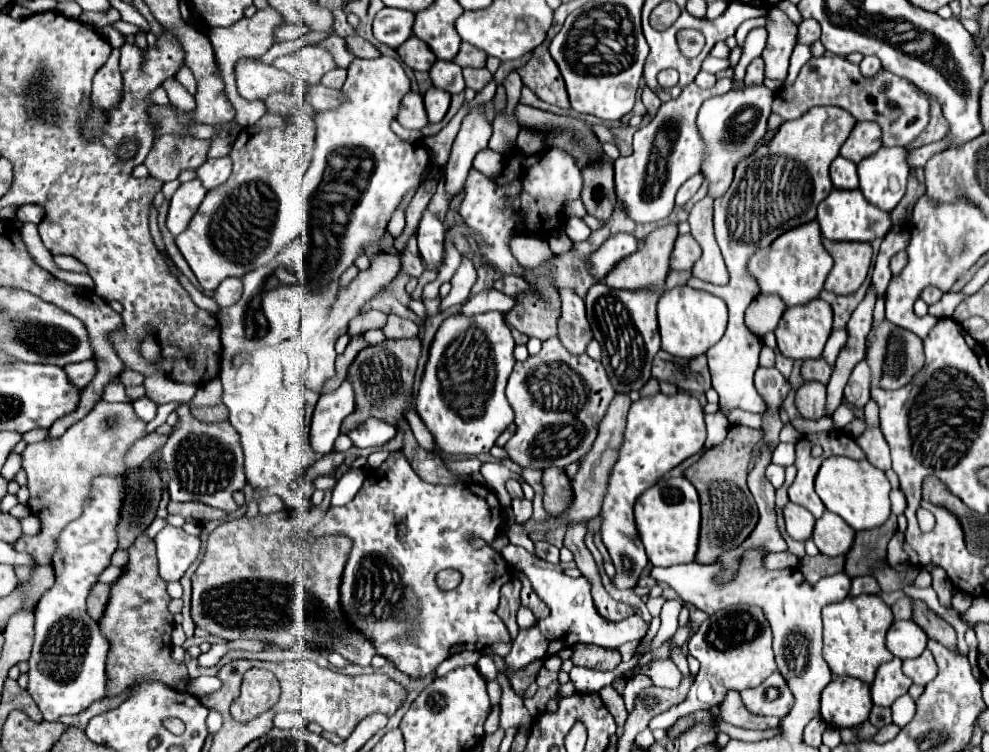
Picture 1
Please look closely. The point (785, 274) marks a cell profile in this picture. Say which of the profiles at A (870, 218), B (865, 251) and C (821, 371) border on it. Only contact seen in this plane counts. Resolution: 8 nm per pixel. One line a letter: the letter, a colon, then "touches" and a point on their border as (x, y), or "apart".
A: touches (819, 228)
B: touches (832, 261)
C: apart

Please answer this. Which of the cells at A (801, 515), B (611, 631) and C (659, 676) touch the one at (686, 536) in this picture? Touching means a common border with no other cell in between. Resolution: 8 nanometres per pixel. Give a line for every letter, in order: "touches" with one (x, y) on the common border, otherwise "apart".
A: apart
B: apart
C: apart

